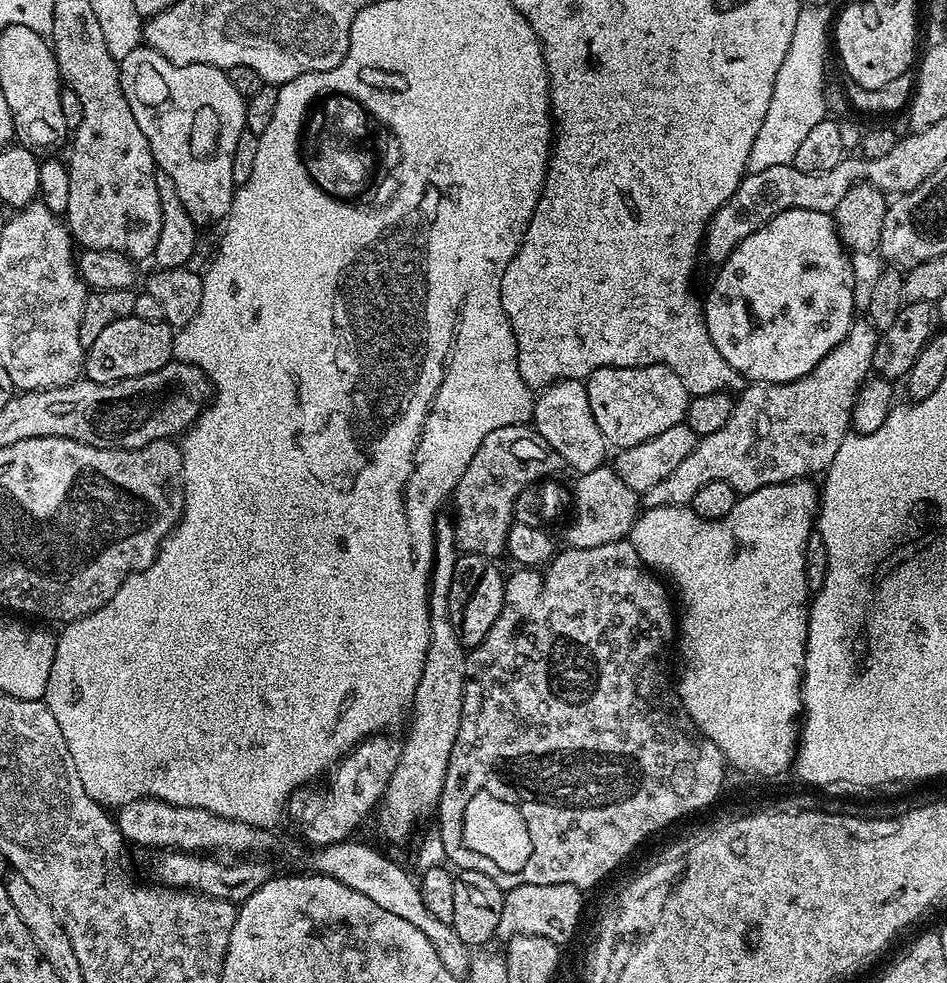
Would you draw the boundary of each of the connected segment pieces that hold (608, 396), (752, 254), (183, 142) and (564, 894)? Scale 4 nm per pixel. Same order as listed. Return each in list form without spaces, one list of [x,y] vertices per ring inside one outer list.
[[[642,364],[639,368],[601,366],[588,373],[586,387],[598,430],[617,449],[641,444],[662,430],[670,430],[670,426],[681,423],[688,414],[688,388],[667,364]]]
[[[791,208],[754,230],[719,265],[716,281],[703,297],[704,321],[712,346],[745,381],[785,384],[802,378],[846,338],[856,312],[852,264],[840,243],[836,221],[829,213]]]
[[[147,46],[130,50],[130,54],[119,61],[119,65],[120,85],[126,94],[126,102],[130,102],[134,122],[138,122],[142,134],[146,134],[146,142],[156,160],[157,169],[170,174],[170,182],[174,182],[174,190],[178,190],[178,198],[182,198],[186,214],[190,214],[198,226],[212,224],[215,220],[223,221],[232,209],[234,146],[238,146],[238,138],[246,130],[245,97],[240,96],[234,86],[230,86],[225,69],[209,64],[172,64]]]
[[[523,884],[504,893],[502,918],[498,922],[501,937],[534,934],[542,938],[565,942],[580,924],[580,911],[584,908],[581,889],[572,884]]]

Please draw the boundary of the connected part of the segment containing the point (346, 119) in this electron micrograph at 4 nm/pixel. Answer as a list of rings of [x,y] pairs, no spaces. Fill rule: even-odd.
[[[320,88],[320,92],[312,92],[312,100],[304,104],[304,116],[300,116],[300,128],[296,128],[296,160],[300,160],[300,168],[304,168],[304,176],[308,176],[308,184],[320,192],[320,196],[328,196],[332,204],[344,204],[344,208],[352,208],[352,212],[384,212],[384,208],[392,208],[392,200],[400,196],[400,184],[404,184],[404,144],[400,144],[400,132],[392,128],[392,120],[384,120],[380,112],[372,112],[364,100],[360,100],[360,92],[344,92],[344,88]],[[385,164],[388,167],[388,185],[380,192],[380,172],[376,167]]]

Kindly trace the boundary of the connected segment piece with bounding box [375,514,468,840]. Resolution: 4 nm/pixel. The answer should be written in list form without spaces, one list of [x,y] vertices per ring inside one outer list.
[[[437,515],[436,545],[432,554],[432,572],[428,578],[430,642],[426,650],[426,662],[416,687],[414,711],[411,713],[412,729],[408,737],[403,737],[400,761],[375,813],[380,823],[380,832],[388,840],[406,839],[412,832],[412,824],[418,823],[431,808],[433,811],[434,806],[439,805],[446,766],[450,762],[450,750],[454,750],[454,738],[458,738],[458,726],[462,722],[464,675],[468,658],[464,643],[454,630],[454,622],[450,622],[450,582],[454,578],[458,555],[453,525],[451,515]]]

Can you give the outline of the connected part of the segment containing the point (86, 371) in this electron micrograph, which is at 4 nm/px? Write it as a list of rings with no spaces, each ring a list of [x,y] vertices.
[[[140,314],[118,318],[94,339],[94,344],[84,354],[83,375],[99,384],[113,384],[126,378],[138,378],[150,374],[173,359],[173,329],[159,319],[147,320]]]

